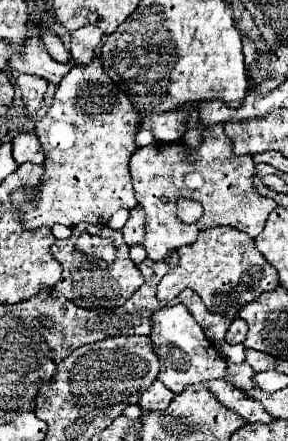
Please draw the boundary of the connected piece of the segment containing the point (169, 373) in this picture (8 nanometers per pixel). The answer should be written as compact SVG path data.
M182 304L164 306L152 314L150 338L156 348L156 356L160 358L158 380L164 382L164 386L168 386L174 394L182 392L190 384L226 376L224 358L220 358L214 344L204 336L202 328L196 324L196 320L192 320L192 314Z

